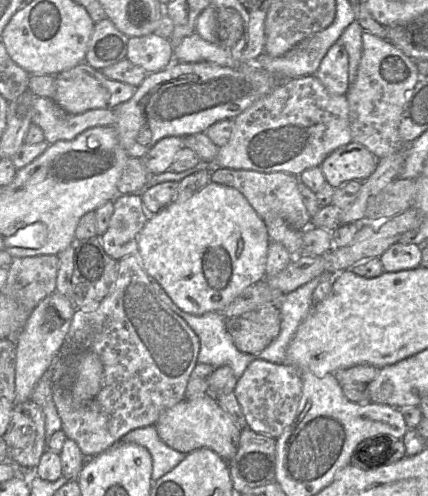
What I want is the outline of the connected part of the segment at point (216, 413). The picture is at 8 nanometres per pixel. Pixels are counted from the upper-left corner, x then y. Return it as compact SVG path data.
M205 393L196 398L183 399L166 409L155 423L158 435L169 447L188 454L196 449L209 448L227 462L239 446L240 433L231 416L219 405L217 398Z

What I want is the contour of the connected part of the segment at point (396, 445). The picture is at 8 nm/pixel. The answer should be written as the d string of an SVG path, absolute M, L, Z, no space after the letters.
M373 437L365 441L365 444L362 445L360 442L357 445L350 460L351 465L360 469L370 470L382 465L391 464L402 459L406 455L405 446L401 439L394 439L393 437Z

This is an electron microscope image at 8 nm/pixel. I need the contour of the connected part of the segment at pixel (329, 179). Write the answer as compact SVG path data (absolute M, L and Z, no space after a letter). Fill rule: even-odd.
M352 141L334 150L320 168L326 182L336 189L351 180L368 179L375 172L378 160L365 146Z

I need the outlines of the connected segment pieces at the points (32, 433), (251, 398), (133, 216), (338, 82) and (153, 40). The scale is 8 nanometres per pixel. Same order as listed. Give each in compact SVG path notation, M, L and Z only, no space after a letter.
M32 400L14 403L3 437L8 461L34 471L47 450L46 418L41 406Z
M257 359L251 362L233 390L245 416L247 427L277 439L297 415L301 394L301 372L289 364Z
M121 194L113 200L113 213L107 230L100 236L105 253L112 259L136 254L138 235L149 218L140 195Z
M340 43L327 51L315 76L326 90L333 95L345 95L349 88L348 54Z
M155 34L129 37L126 59L151 74L167 68L174 62L174 47L170 39Z

